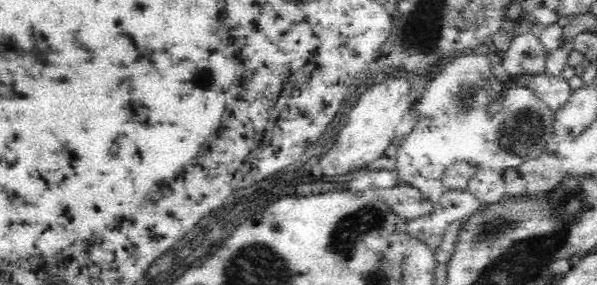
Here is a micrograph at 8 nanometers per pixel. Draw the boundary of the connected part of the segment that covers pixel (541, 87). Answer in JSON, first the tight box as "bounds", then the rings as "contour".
{"bounds":[527,73,574,111],"contour":[[[545,73],[533,76],[527,87],[533,89],[537,97],[555,111],[568,104],[574,92],[565,78],[555,78]]]}

